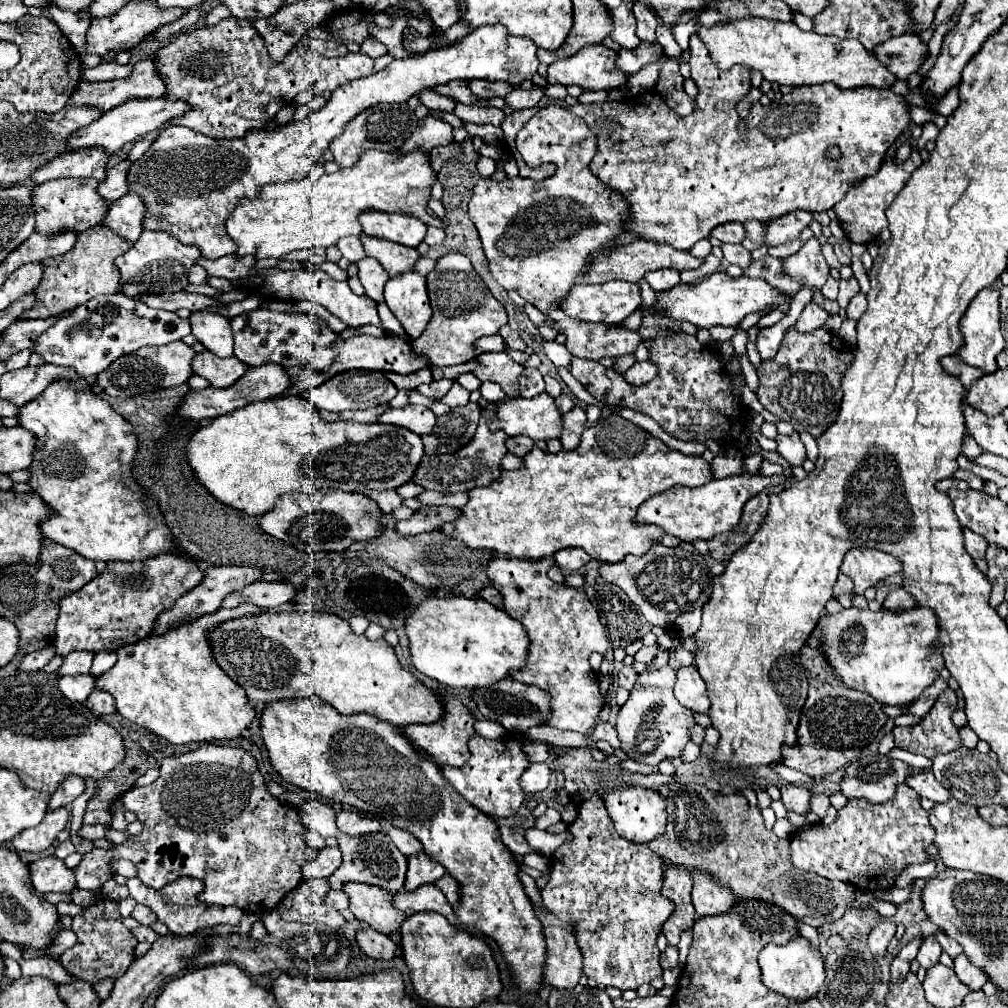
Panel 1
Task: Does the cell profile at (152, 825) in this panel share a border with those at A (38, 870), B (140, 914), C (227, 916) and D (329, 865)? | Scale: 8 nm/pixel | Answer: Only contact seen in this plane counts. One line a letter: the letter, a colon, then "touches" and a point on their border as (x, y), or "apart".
A: touches (74, 878)
B: apart
C: touches (198, 895)
D: touches (306, 863)

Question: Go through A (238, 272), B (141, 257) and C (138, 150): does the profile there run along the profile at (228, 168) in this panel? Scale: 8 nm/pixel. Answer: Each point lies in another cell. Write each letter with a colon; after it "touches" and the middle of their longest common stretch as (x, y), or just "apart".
A: touches (216, 257)
B: touches (176, 238)
C: touches (144, 153)

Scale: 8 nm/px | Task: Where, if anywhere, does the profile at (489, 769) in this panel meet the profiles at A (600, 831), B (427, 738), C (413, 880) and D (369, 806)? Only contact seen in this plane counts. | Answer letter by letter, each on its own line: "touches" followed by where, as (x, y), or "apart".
A: apart
B: touches (469, 756)
C: apart
D: touches (463, 796)

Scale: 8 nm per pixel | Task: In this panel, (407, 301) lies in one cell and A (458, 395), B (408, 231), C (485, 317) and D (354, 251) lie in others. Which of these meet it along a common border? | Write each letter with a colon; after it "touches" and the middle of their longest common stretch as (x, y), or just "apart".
A: apart
B: apart
C: touches (429, 305)
D: apart

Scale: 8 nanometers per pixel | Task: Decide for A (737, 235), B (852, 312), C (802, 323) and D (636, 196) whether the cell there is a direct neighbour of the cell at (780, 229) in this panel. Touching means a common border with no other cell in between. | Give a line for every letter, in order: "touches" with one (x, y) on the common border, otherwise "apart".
A: apart
B: apart
C: apart
D: touches (788, 213)

